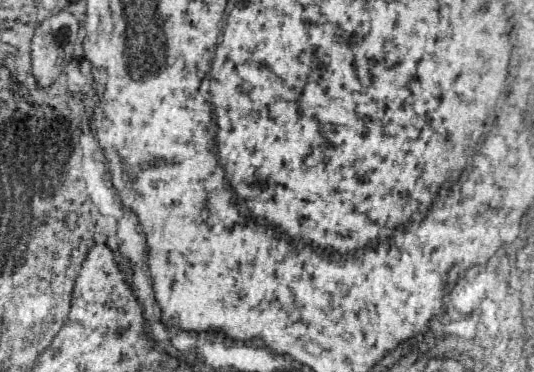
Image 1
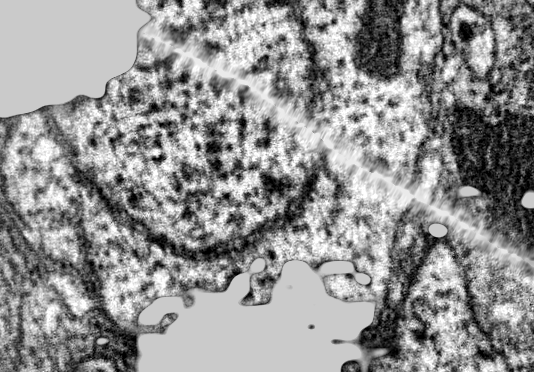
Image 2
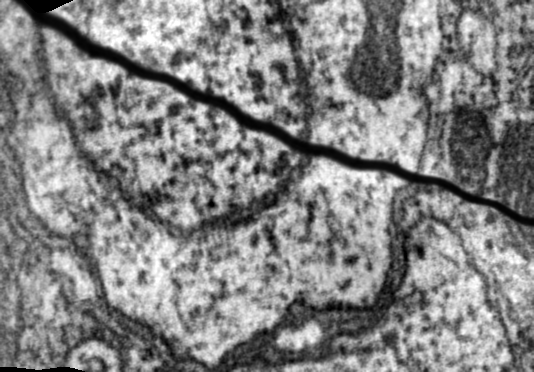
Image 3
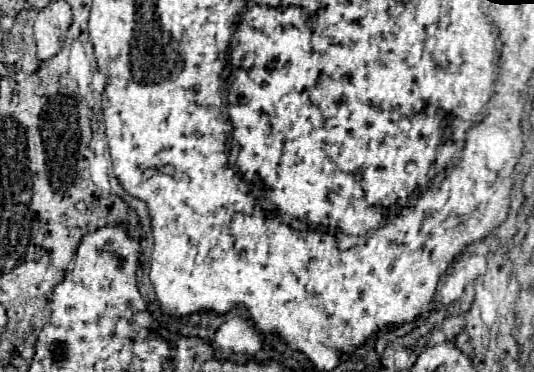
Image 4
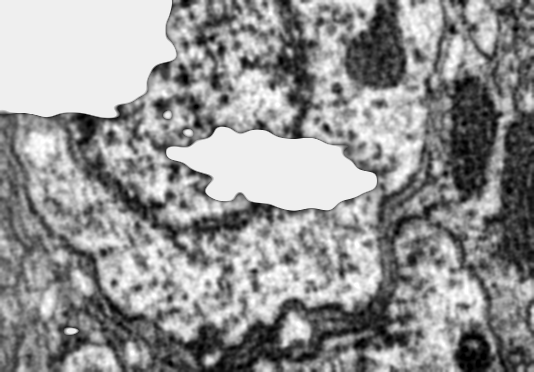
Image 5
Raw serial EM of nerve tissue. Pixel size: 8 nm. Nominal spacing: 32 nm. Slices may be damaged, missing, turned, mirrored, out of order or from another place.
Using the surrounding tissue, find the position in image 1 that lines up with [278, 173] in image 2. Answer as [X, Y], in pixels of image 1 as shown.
[262, 170]

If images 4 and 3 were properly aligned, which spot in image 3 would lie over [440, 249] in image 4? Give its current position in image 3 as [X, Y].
[98, 239]

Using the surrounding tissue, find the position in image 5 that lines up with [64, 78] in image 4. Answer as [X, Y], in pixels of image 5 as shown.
[469, 78]

